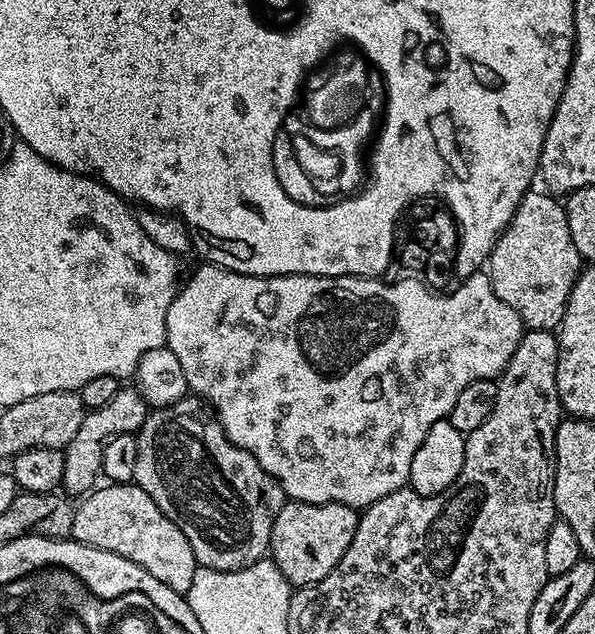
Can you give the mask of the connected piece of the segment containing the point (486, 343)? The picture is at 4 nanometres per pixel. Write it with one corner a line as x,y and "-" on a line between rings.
200,264
189,276
188,283
177,289
170,312
166,312
166,346
178,356
189,391
212,407
230,441
250,452
291,501
319,506
337,502
363,508
382,500
382,496
390,496
390,492
405,489
414,452
418,452
418,444
426,440
426,432
430,432
434,424
447,419
450,408
454,408
466,384
483,378
499,379
510,356
514,356
514,348
518,348
518,340
522,340
526,329
524,321
514,308
510,308
510,304
502,304
502,300
498,300
487,273
471,274
459,283
461,286
453,294
437,292
411,276
404,276
401,282
384,281
380,278
316,278
312,274
263,278
239,274
221,266

